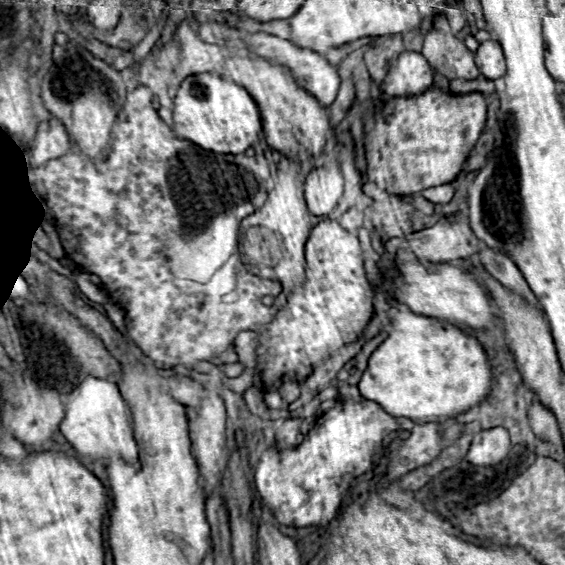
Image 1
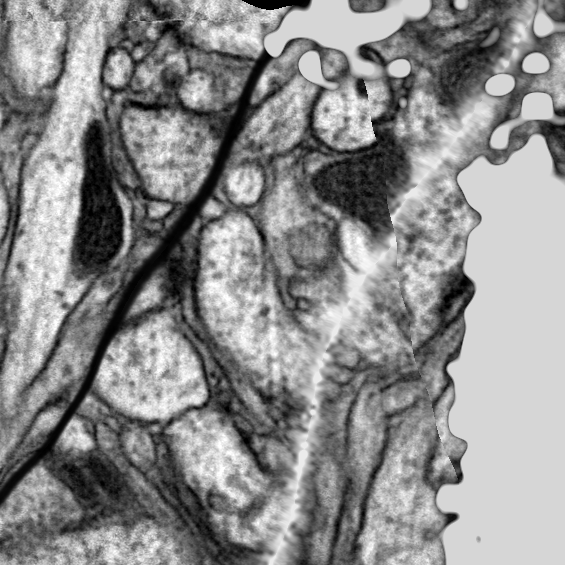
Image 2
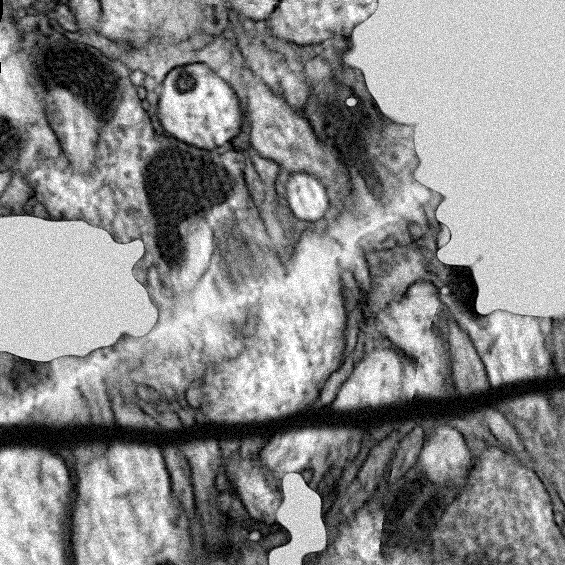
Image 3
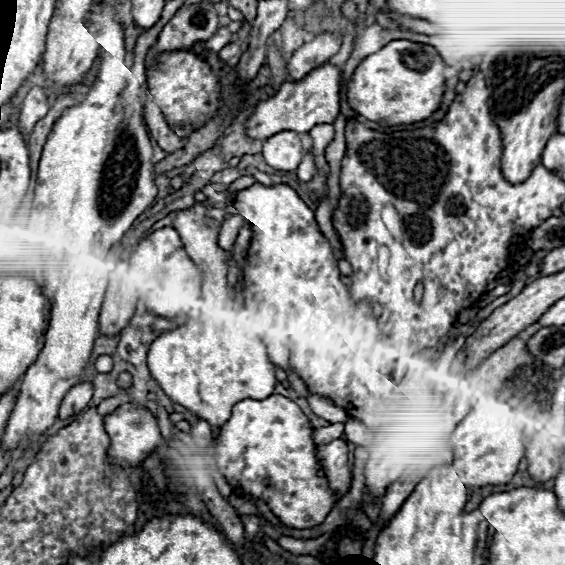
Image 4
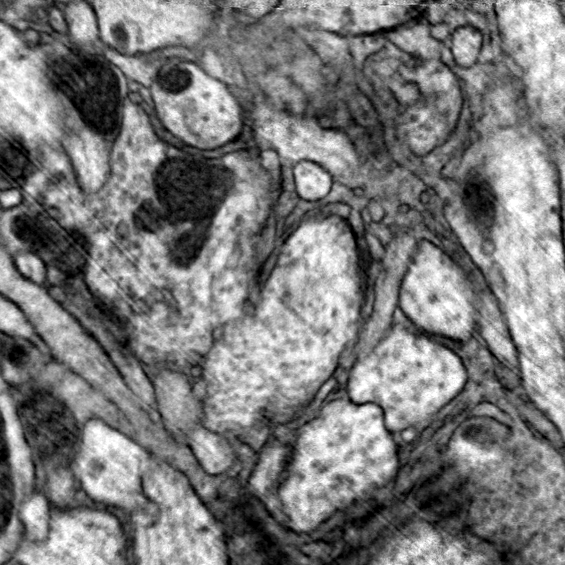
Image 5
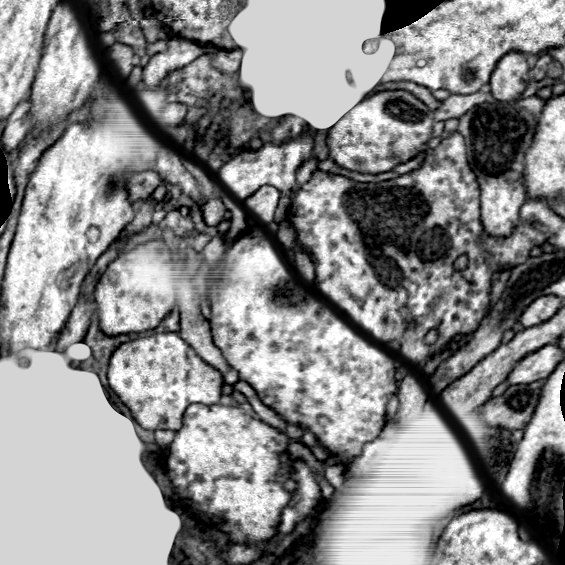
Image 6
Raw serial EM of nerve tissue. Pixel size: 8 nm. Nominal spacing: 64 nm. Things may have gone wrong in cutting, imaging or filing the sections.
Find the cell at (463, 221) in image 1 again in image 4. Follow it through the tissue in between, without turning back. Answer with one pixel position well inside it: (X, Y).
(198, 229)

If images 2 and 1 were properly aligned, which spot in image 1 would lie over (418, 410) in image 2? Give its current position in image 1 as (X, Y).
(155, 397)

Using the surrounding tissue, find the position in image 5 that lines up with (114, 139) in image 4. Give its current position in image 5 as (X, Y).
(491, 159)

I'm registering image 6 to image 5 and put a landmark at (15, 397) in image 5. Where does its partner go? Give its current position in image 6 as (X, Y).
(520, 435)

